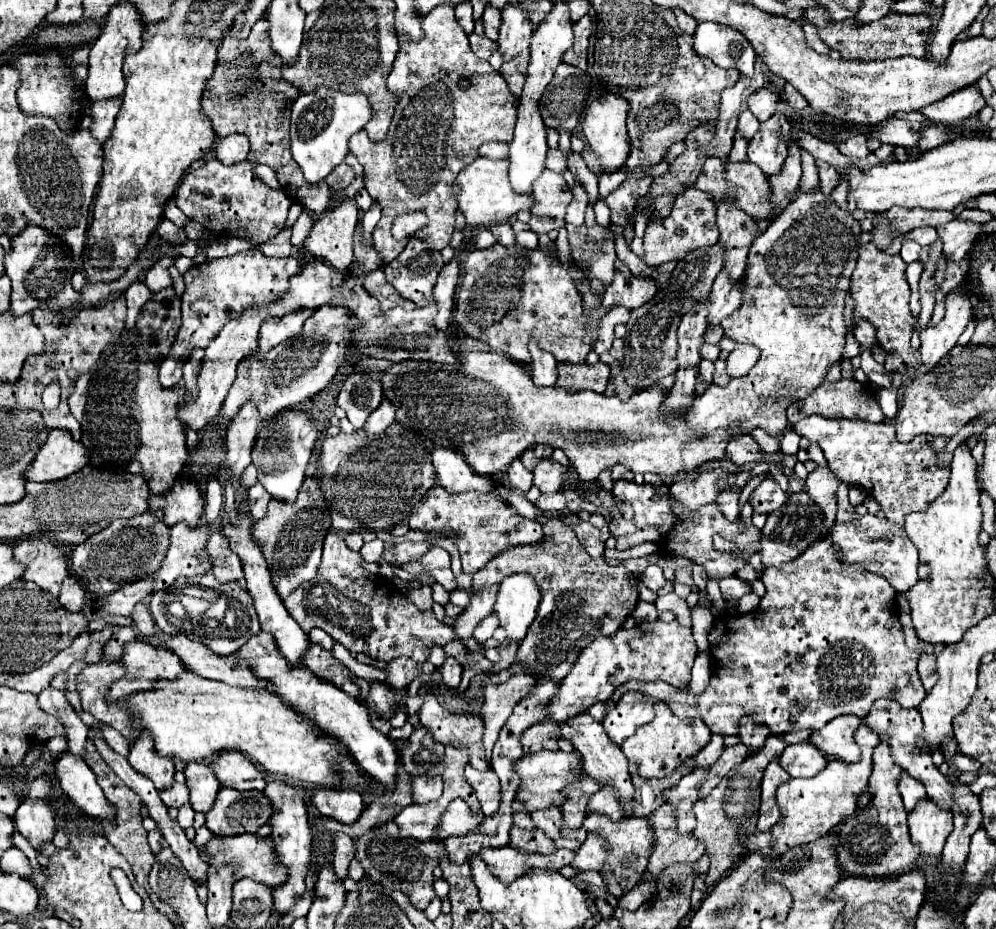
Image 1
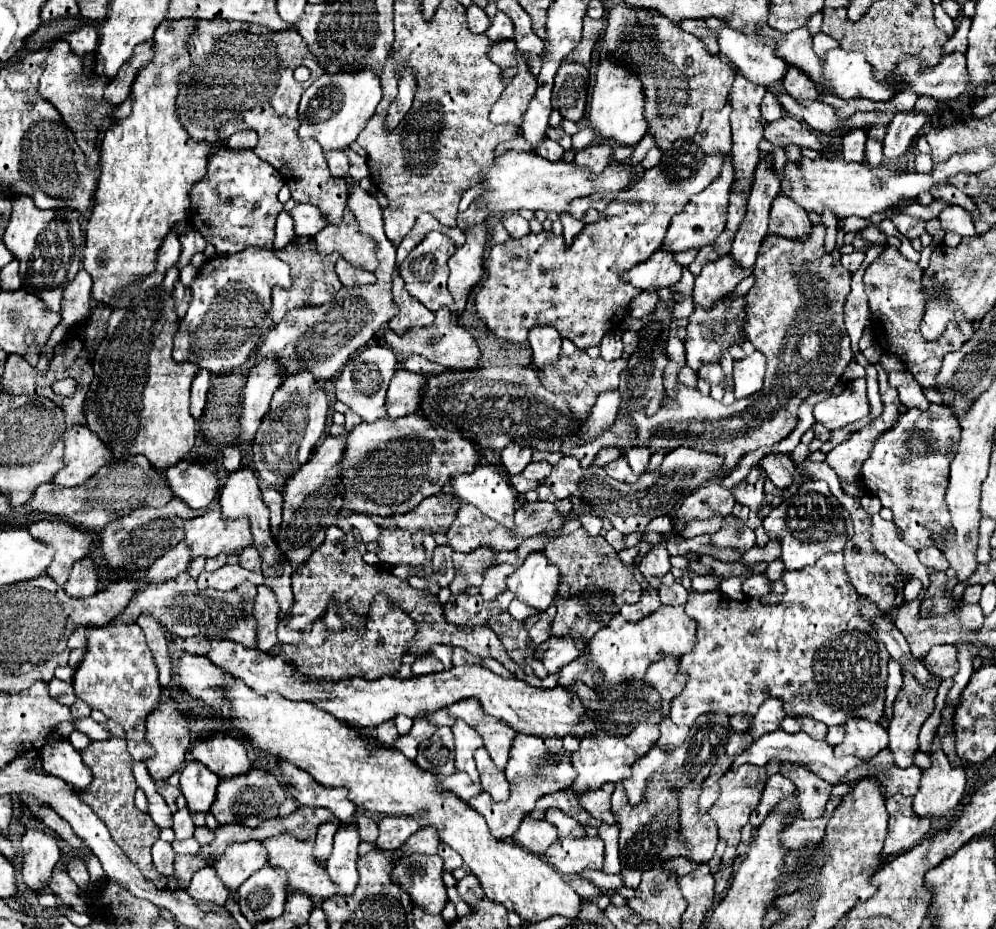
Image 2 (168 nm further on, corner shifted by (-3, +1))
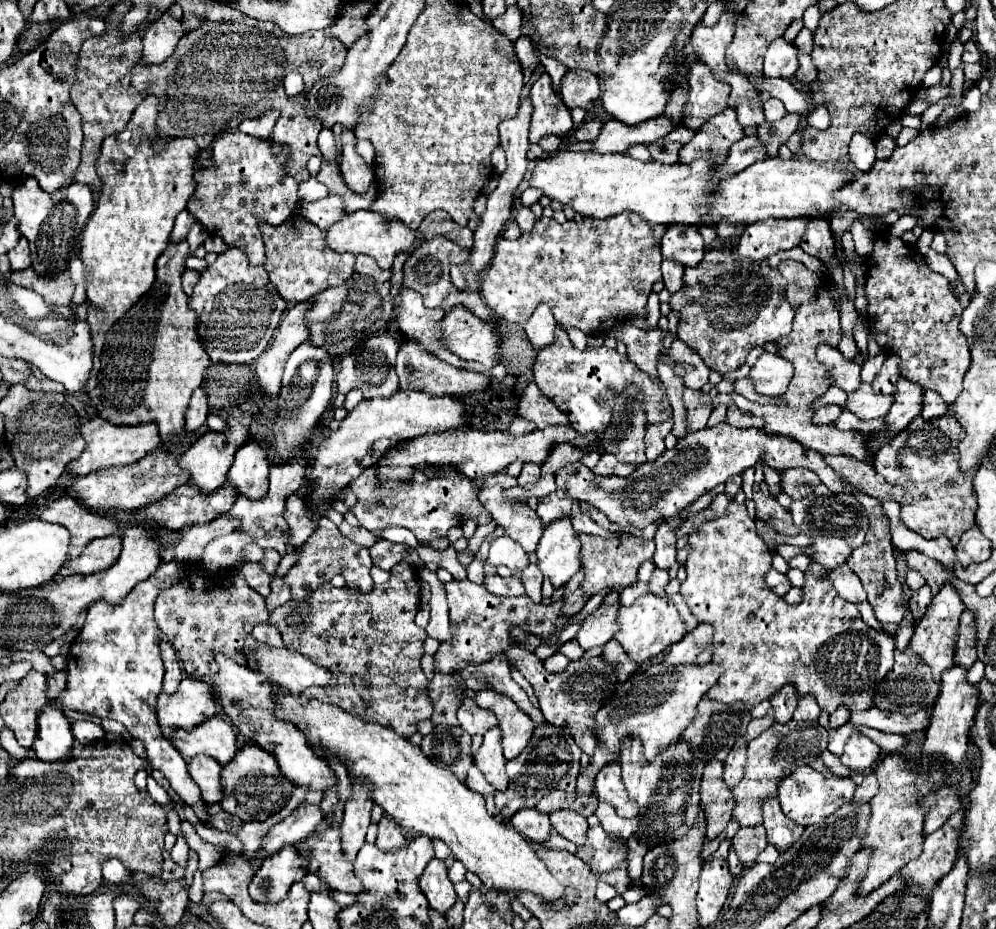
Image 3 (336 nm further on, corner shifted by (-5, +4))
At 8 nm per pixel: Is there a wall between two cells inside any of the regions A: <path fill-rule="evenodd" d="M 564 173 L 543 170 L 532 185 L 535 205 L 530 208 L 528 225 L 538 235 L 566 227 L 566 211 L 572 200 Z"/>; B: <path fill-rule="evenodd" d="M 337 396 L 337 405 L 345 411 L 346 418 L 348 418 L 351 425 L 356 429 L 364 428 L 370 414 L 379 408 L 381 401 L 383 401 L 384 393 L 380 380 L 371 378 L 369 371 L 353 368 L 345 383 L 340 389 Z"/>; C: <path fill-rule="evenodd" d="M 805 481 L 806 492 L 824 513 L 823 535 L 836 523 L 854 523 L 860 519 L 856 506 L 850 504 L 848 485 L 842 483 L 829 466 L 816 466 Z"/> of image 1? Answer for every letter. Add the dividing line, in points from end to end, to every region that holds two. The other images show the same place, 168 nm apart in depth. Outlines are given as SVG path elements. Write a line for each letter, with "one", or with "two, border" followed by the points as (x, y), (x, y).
A: one
B: one
C: two, border (842, 483), (838, 486), (836, 493), (836, 522)

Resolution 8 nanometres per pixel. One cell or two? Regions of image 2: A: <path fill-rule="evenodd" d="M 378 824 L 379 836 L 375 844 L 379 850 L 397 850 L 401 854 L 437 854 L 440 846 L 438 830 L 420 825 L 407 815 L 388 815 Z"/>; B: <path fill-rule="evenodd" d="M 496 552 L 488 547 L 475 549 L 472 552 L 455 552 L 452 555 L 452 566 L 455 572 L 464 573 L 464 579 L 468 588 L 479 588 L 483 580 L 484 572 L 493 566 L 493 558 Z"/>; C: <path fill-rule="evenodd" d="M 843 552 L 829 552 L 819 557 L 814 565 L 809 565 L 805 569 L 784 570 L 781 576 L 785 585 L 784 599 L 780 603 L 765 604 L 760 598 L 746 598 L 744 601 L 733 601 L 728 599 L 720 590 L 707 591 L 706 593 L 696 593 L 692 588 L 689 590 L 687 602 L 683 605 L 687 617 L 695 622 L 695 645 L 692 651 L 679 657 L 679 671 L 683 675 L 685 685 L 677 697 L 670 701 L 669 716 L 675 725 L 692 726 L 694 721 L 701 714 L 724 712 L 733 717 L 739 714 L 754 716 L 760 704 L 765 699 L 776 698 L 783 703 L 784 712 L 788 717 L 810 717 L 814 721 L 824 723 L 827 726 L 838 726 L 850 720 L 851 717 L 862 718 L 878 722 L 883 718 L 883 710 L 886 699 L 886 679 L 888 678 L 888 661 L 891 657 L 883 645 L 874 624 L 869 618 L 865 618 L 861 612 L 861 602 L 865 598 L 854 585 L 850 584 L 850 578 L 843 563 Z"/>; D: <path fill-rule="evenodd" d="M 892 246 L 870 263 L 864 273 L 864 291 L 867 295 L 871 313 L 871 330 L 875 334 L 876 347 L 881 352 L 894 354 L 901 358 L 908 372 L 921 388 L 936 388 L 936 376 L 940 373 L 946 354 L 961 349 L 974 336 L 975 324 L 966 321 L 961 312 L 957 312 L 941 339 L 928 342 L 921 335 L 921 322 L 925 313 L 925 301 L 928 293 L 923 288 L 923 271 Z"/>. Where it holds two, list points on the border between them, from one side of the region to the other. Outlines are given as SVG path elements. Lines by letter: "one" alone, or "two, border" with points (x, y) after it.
A: two, border (423, 828), (420, 828), (399, 850)
B: one
C: one
D: one

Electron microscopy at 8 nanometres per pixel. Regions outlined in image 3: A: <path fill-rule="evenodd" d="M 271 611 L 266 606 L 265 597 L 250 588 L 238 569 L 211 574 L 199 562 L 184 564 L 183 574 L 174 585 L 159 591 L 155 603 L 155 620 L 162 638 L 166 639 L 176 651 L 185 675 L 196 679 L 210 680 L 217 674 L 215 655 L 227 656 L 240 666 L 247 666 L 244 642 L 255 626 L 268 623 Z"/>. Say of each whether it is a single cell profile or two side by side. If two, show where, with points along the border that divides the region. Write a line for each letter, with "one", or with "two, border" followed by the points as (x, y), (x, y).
A: one

